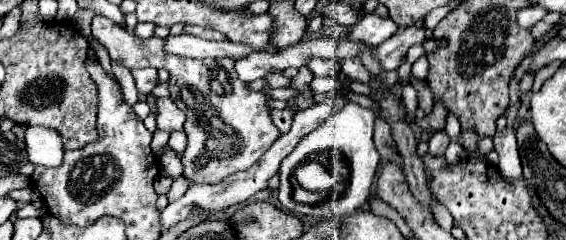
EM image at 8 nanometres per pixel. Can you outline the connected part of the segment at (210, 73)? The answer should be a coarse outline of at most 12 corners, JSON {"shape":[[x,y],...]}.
{"shape":[[106,16],[92,34],[128,68],[165,68],[186,114],[182,176],[220,184],[280,138],[270,96],[234,60],[166,54]]}

